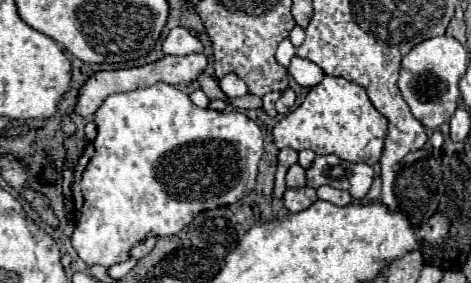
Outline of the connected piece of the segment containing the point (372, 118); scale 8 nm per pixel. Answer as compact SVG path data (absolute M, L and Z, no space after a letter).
M325 76L307 92L297 108L273 126L271 134L279 150L313 150L317 156L335 154L347 162L367 162L379 166L387 136L387 118L375 110L363 86L339 76Z

